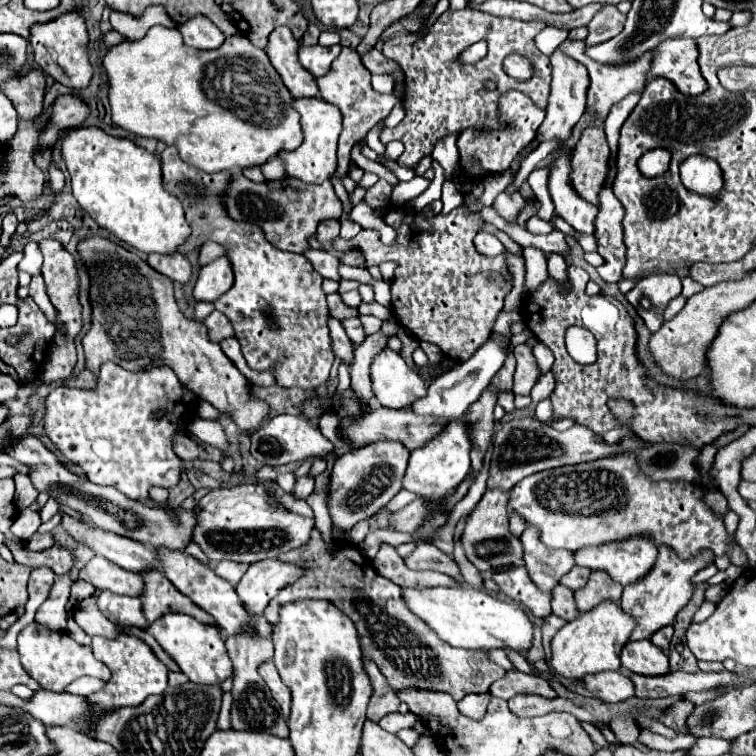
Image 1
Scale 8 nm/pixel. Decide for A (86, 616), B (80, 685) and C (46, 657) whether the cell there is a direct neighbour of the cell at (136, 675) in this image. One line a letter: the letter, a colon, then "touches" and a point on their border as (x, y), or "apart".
A: touches (105, 636)
B: touches (97, 691)
C: touches (102, 662)

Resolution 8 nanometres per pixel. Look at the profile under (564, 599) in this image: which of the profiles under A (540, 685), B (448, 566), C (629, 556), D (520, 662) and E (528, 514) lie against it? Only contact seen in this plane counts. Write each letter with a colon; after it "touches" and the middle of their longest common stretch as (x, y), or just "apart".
A: apart
B: apart
C: apart
D: apart
E: apart

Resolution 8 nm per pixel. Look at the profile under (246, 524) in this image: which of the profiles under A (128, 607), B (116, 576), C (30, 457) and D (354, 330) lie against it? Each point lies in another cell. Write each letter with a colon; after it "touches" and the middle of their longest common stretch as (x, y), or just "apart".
A: apart
B: apart
C: touches (195, 524)
D: apart

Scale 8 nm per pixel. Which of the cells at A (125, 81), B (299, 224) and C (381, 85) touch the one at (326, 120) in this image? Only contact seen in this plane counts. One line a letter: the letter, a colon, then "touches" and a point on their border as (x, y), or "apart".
A: touches (300, 129)
B: touches (318, 183)
C: apart

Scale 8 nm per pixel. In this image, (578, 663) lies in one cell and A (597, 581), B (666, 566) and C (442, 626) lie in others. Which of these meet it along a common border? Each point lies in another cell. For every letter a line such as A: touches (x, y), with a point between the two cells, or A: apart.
A: touches (599, 603)
B: touches (631, 615)
C: apart

